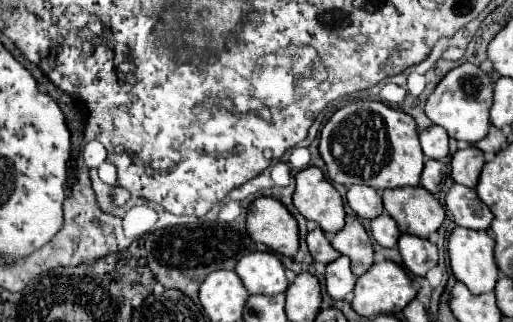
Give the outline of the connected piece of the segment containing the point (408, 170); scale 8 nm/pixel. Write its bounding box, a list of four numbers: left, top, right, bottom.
[319,100,423,190]

